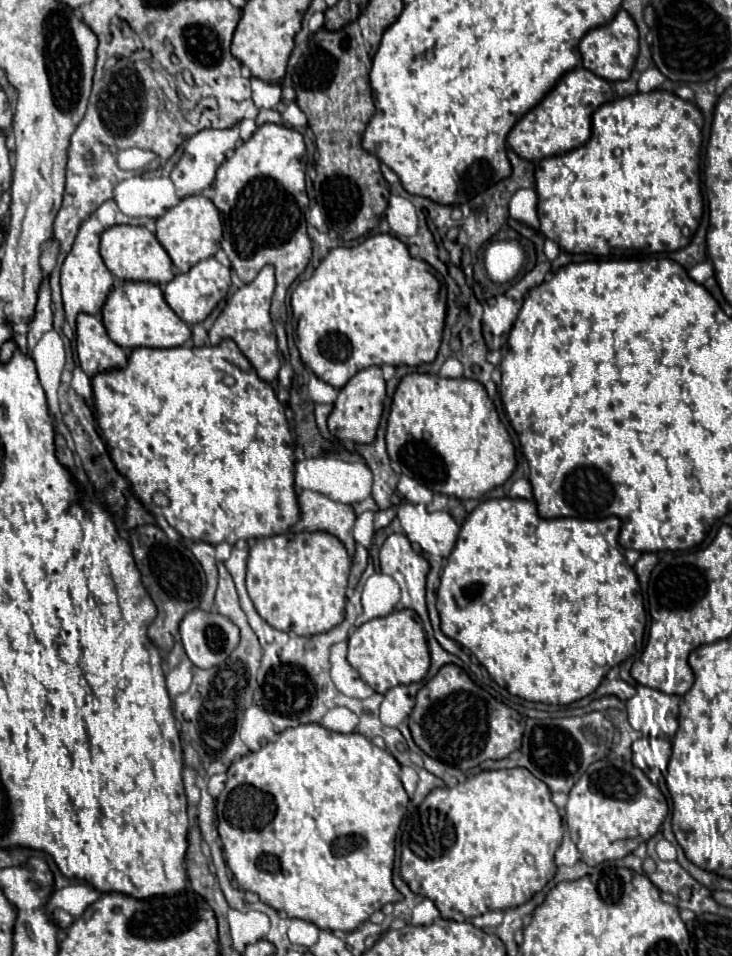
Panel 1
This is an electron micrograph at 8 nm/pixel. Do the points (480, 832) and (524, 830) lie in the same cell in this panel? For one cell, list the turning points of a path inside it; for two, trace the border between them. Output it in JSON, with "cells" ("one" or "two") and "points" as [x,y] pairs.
{"cells":"one","points":[[495,835],[522,828]]}

